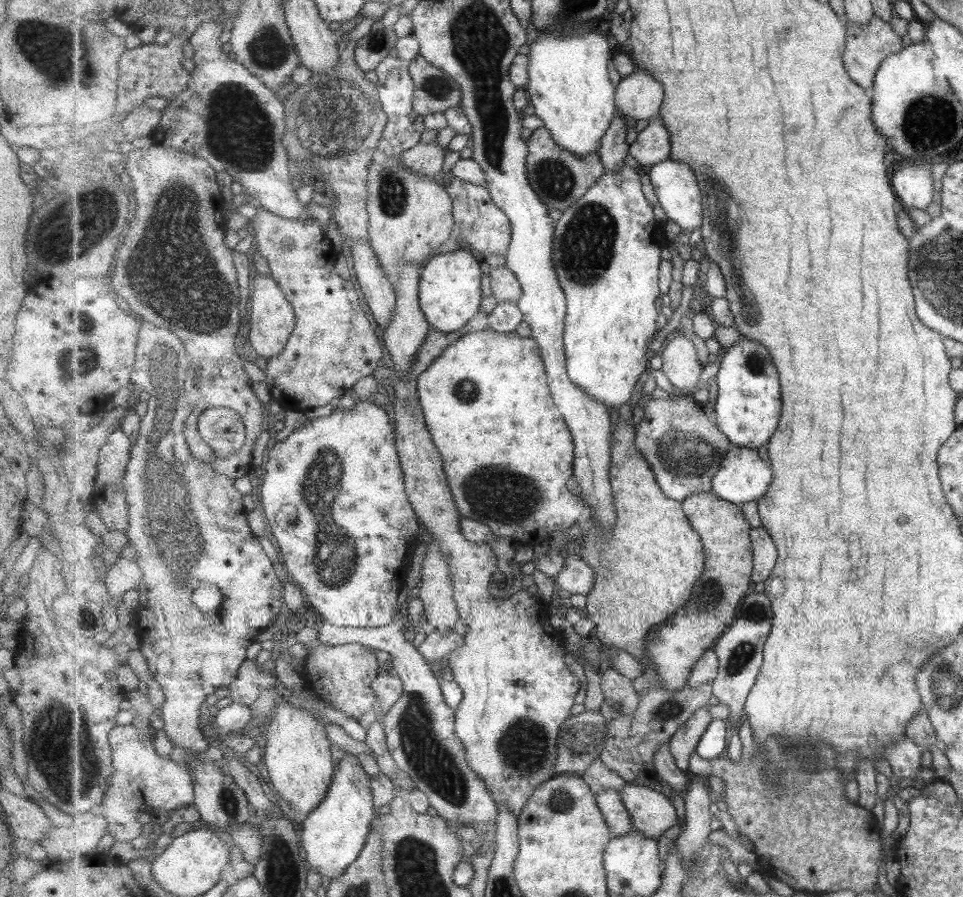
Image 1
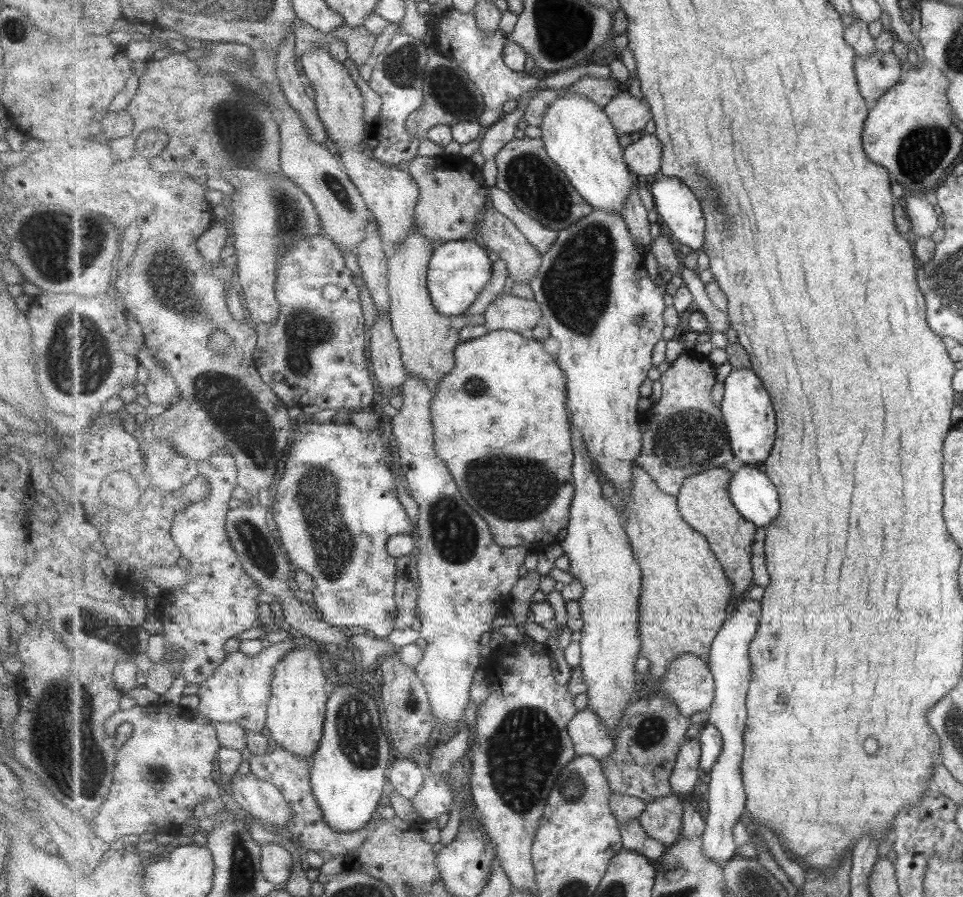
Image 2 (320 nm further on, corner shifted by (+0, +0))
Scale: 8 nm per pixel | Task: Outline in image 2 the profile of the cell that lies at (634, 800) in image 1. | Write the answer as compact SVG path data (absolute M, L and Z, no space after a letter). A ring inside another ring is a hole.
M679 796L657 799L647 804L647 810L640 816L640 823L647 834L664 845L671 847L683 838L685 807Z

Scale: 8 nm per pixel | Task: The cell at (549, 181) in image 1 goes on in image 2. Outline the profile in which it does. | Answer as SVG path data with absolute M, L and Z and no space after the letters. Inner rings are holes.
M525 136L523 139L512 140L499 152L496 163L499 169L496 186L513 198L519 210L541 222L545 228L556 231L565 230L594 211L594 206L591 206L582 197L582 194L575 190L570 179L561 172L561 167L550 157L543 138L529 138Z

